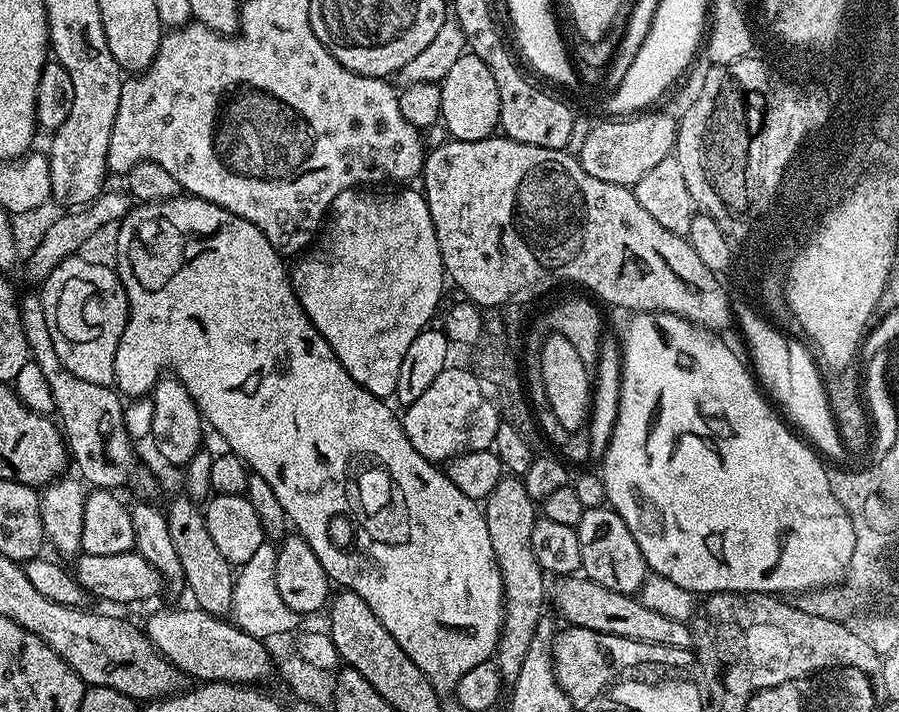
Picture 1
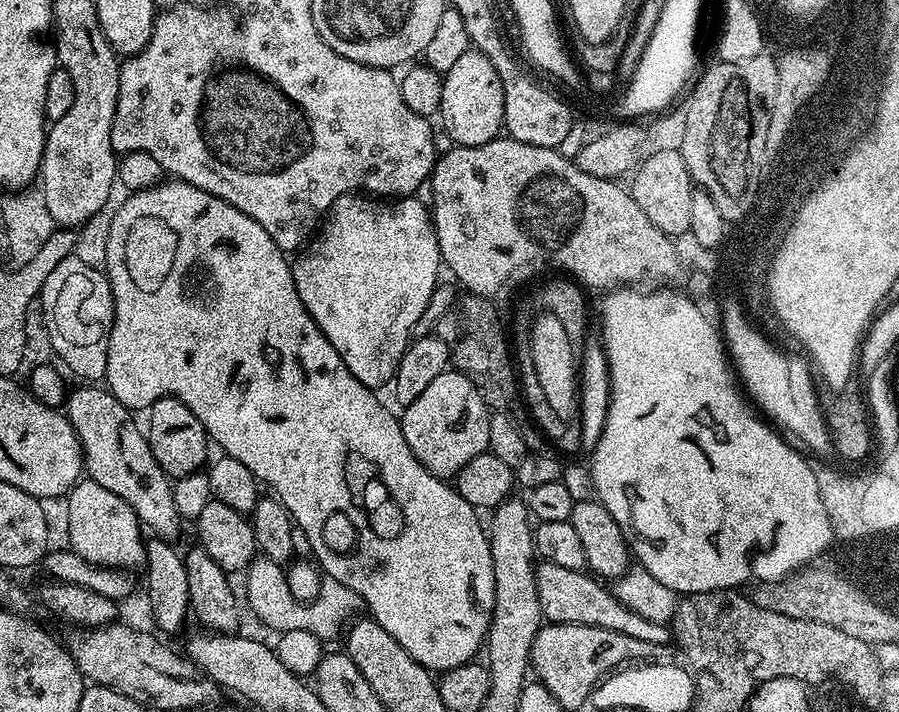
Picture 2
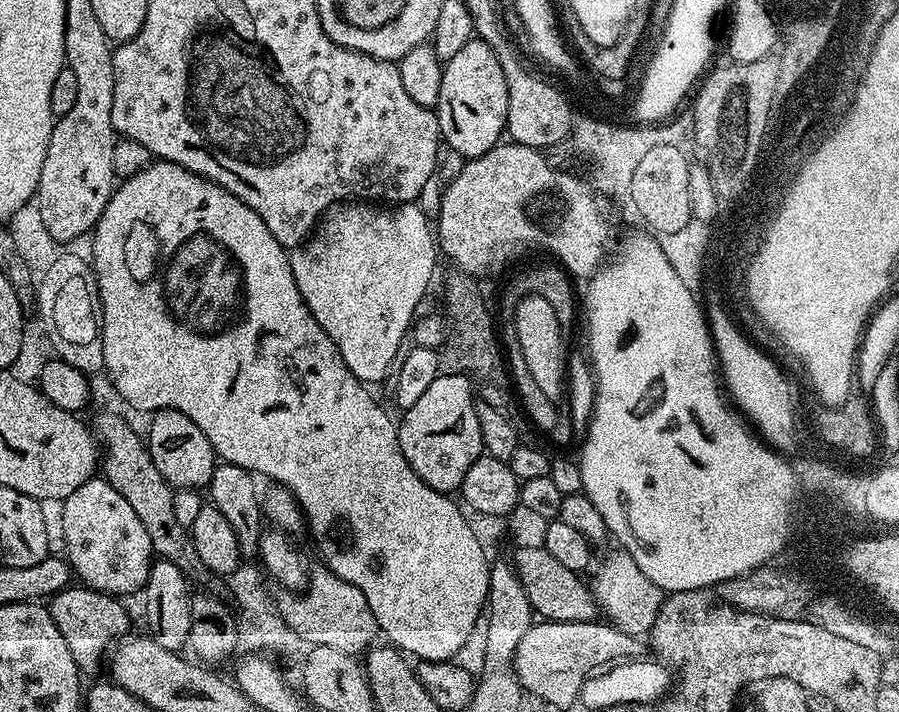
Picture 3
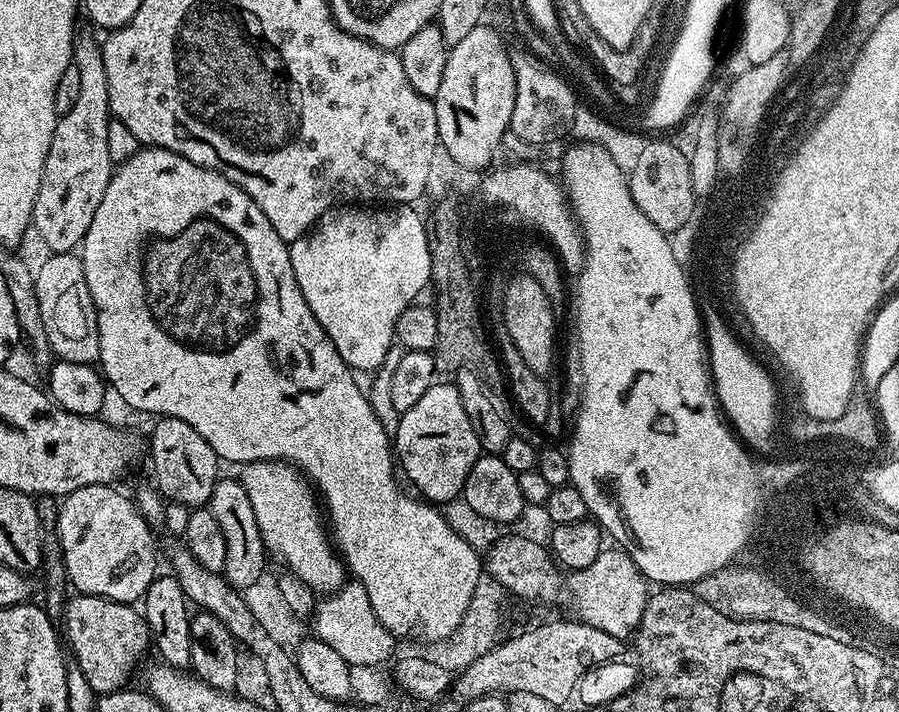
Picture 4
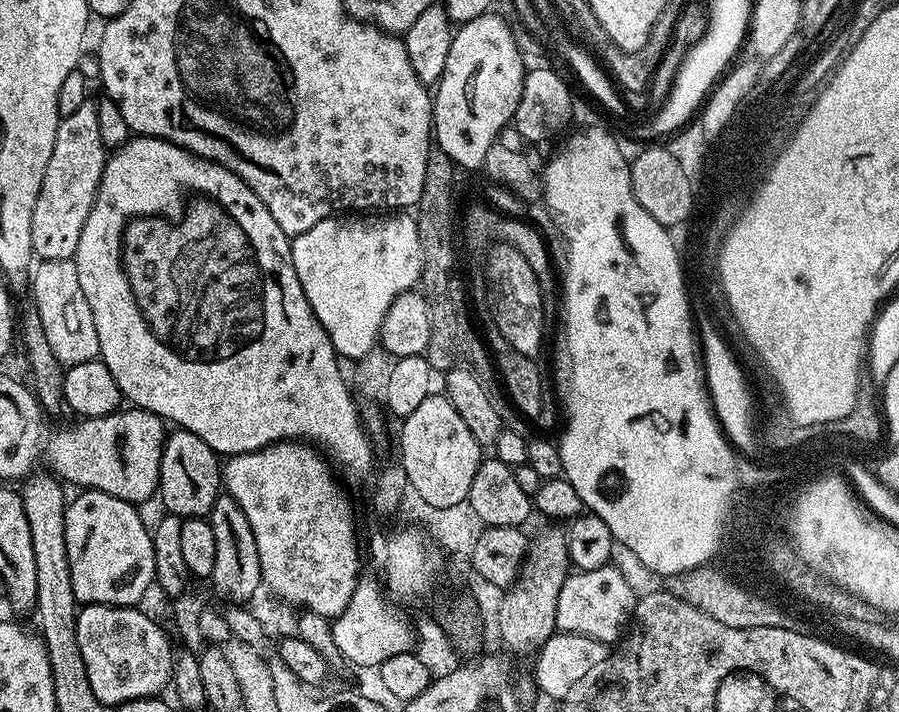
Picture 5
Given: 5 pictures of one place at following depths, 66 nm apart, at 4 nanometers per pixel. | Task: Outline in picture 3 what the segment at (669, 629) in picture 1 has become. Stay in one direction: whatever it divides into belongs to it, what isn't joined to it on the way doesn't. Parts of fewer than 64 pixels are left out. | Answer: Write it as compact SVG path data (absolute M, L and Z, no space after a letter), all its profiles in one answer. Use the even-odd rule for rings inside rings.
M517 547L515 552L514 567L516 573L526 590L526 596L530 598L532 611L537 617L544 620L566 622L567 624L597 619L598 609L596 600L592 596L592 589L585 581L584 584L580 581L582 576L579 571L566 569L544 547L538 549Z

